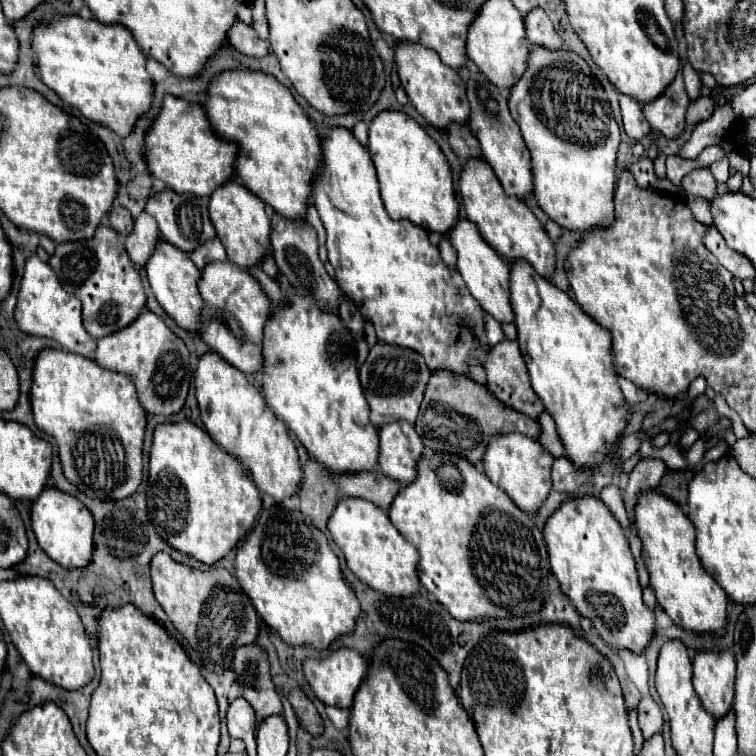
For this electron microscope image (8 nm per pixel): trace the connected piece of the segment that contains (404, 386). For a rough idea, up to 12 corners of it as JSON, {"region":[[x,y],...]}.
{"region":[[403,347],[369,351],[359,381],[371,423],[415,423],[431,373]]}

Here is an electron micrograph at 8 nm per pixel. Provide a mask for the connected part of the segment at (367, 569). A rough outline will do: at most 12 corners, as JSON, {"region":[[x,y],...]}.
{"region":[[347,497],[327,527],[347,567],[389,597],[419,593],[417,549],[387,511]]}

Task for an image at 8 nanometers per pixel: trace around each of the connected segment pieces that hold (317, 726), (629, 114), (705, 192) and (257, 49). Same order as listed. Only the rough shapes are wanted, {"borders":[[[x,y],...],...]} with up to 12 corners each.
{"borders":[[[301,689],[289,693],[299,725],[313,737],[323,733],[323,719]],[[619,95],[623,129],[627,137],[641,141],[651,127],[641,105]],[[695,169],[683,179],[689,195],[713,199],[717,181],[709,169]],[[237,21],[229,43],[249,57],[265,57],[269,43]]]}

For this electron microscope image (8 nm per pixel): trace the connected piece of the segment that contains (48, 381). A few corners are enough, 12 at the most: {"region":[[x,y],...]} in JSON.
{"region":[[35,359],[35,425],[65,477],[117,501],[141,485],[147,413],[129,377]]}

